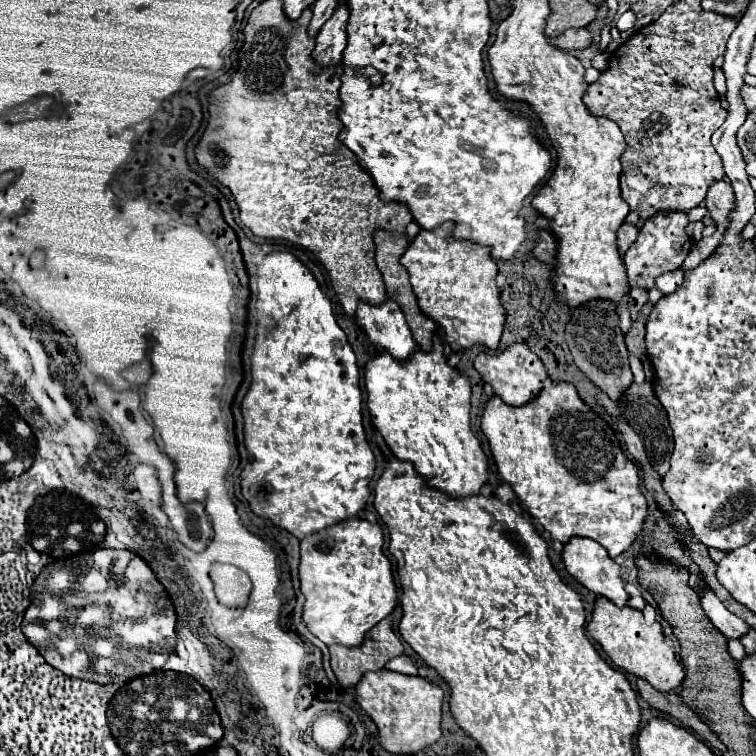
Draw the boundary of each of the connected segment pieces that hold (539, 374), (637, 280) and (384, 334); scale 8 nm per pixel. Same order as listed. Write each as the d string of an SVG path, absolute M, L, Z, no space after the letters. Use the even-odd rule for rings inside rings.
M510 344L504 352L480 352L474 360L474 366L482 374L482 380L490 382L494 392L510 406L530 402L544 388L544 380L548 376L542 360L526 344Z
M666 210L666 212L658 212L658 216L652 216L638 232L638 240L628 248L628 252L624 254L624 264L626 264L626 272L628 272L628 284L630 286L638 286L638 288L646 288L650 290L654 286L654 280L662 274L672 272L674 268L680 268L684 258L688 256L690 248L692 248L692 238L686 236L684 226L688 224L686 212L674 212L674 210Z
M392 298L384 300L382 304L358 302L356 322L370 336L370 340L378 344L378 348L388 350L398 360L408 358L416 348L410 326L400 306Z

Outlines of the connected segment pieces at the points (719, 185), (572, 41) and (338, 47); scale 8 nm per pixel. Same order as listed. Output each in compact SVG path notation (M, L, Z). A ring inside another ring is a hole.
M720 180L710 186L706 196L706 208L710 218L716 222L716 228L724 234L730 224L730 212L734 210L734 190L728 182Z
M570 28L560 34L554 44L562 50L586 50L592 46L592 32L588 28Z
M340 4L332 14L332 18L320 28L314 48L314 60L318 64L330 66L342 62L342 52L348 44L348 34L346 34L348 18L350 18L348 6Z

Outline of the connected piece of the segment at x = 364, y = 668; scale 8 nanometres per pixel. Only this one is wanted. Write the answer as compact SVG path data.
M390 618L376 624L356 648L330 646L332 670L342 686L356 686L366 672L378 672L388 660L402 654L404 646L394 634Z

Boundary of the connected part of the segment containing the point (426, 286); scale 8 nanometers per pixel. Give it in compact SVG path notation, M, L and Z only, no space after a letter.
M444 224L436 230L420 230L402 254L402 264L410 274L422 312L444 328L444 338L452 350L474 344L496 350L504 328L504 308L500 306L500 290L496 286L498 268L492 250L472 240L454 240L452 226Z

